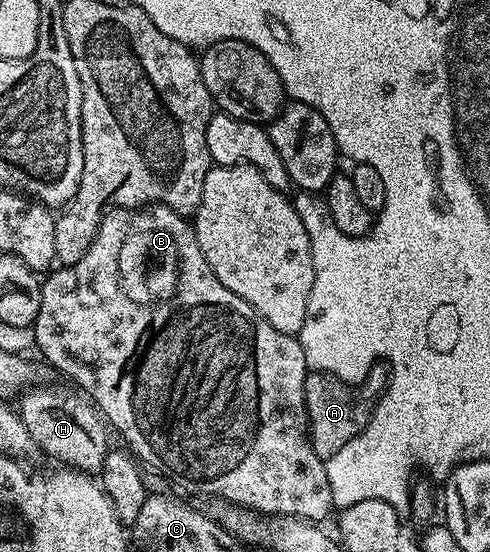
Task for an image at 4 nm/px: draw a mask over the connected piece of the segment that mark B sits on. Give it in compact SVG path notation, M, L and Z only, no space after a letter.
M154 206L152 209L130 209L127 207L114 207L112 211L106 211L101 224L97 230L97 236L91 241L91 245L87 249L87 253L83 253L83 257L73 267L58 266L56 269L50 270L48 274L41 279L41 300L39 301L39 313L37 320L33 322L31 328L33 339L37 342L37 347L41 350L41 355L54 367L57 371L62 371L73 384L76 385L91 400L94 407L103 416L104 422L110 428L113 427L119 434L125 438L124 446L142 464L144 462L149 467L166 467L167 470L173 471L173 475L177 479L186 479L189 483L202 483L209 491L214 491L221 499L226 499L229 503L238 503L241 507L250 507L253 511L262 511L262 516L272 517L274 515L290 515L291 517L299 517L310 521L325 521L329 515L329 510L334 510L335 504L331 497L331 481L327 481L327 469L325 468L325 460L319 458L315 453L315 449L309 440L309 418L307 417L307 409L305 408L305 377L307 368L305 365L305 354L301 348L301 341L298 336L288 335L287 333L279 333L279 329L275 329L266 319L259 317L259 313L255 313L255 309L251 309L251 305L247 305L247 301L243 301L243 297L239 297L235 293L231 293L231 289L227 289L227 285L223 285L223 281L219 281L219 277L215 277L215 273L211 269L211 265L207 265L207 257L203 257L203 249L197 240L197 232L194 224L190 222L186 216L173 211L170 207Z

